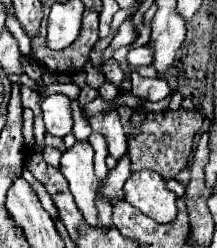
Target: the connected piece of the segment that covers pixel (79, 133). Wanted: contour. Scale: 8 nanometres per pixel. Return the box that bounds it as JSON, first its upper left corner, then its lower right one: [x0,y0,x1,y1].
[72,100,92,142]

